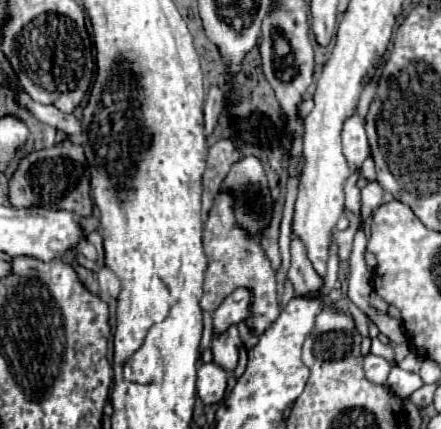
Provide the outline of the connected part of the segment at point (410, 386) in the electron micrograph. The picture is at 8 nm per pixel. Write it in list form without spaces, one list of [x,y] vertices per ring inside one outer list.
[[[393,368],[387,380],[389,390],[399,396],[399,398],[409,398],[415,390],[419,390],[423,386],[423,380],[417,372],[405,372],[401,368]]]

